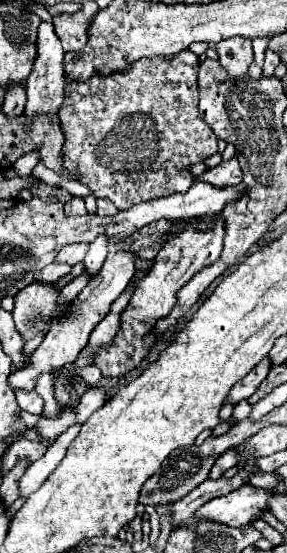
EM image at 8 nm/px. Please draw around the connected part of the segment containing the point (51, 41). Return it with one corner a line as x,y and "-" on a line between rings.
42,22
42,26
38,28
38,58
34,62
34,74
30,74
30,82
26,82
26,124
38,116
38,114
58,114
62,102
64,102
64,84
66,84
66,72
64,72
64,50
62,44
52,28
52,24

